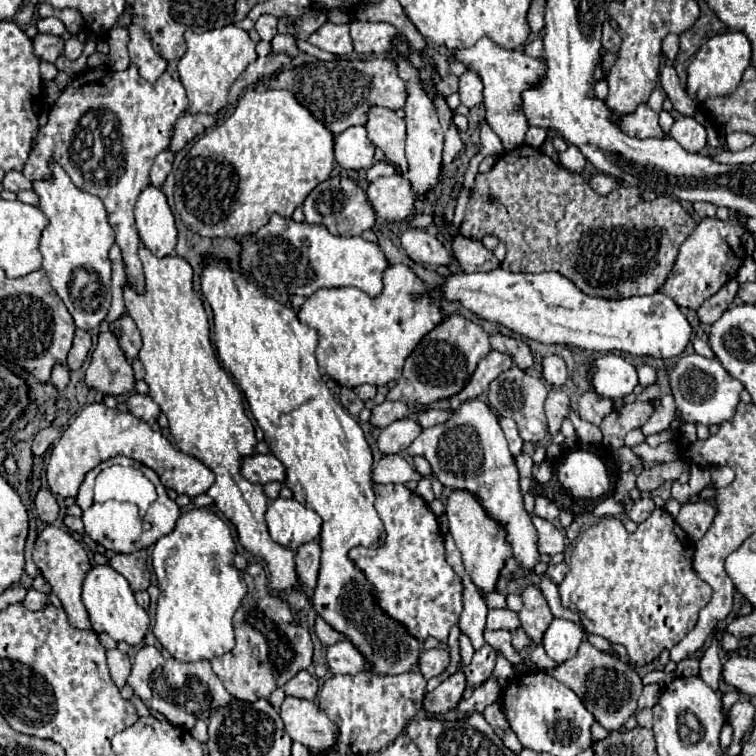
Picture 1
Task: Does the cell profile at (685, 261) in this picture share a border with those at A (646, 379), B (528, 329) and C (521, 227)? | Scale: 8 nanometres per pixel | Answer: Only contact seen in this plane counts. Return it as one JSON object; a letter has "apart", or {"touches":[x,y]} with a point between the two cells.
{"A":"apart","B":{"touches":[670,297]},"C":{"touches":[676,256]}}

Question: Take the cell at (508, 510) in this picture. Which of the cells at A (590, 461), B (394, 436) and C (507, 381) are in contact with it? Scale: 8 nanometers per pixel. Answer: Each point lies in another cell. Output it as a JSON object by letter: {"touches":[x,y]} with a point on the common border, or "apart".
{"A":"apart","B":{"touches":[413,440]},"C":{"touches":[491,408]}}

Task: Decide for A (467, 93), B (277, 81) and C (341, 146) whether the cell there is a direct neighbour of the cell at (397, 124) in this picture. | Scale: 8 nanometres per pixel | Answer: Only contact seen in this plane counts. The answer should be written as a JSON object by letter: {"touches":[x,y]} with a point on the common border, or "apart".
{"A":"apart","B":{"touches":[377,106]},"C":{"touches":[369,137]}}

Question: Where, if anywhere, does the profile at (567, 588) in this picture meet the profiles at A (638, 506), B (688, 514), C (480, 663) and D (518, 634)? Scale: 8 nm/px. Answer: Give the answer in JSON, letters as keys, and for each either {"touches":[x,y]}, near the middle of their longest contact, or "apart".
{"A":{"touches":[647,517]},"B":{"touches":[683,530]},"C":"apart","D":"apart"}

